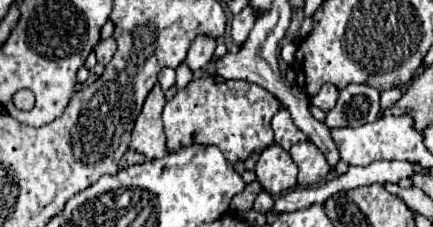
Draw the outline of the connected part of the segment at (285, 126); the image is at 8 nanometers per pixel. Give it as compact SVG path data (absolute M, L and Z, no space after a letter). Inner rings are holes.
M281 108L281 110L273 116L271 126L273 126L273 132L275 132L275 142L277 142L281 148L285 148L287 152L291 150L293 144L297 144L297 142L303 140L301 130L297 130L295 122L291 120L291 114L289 114L285 108Z

